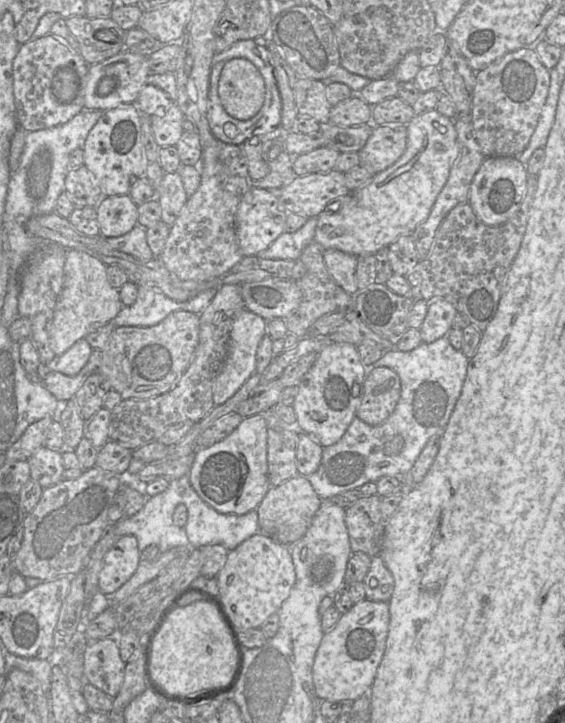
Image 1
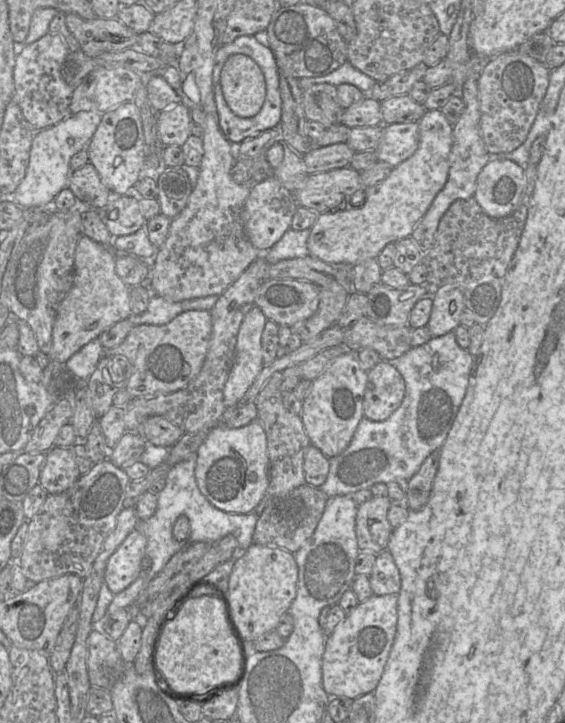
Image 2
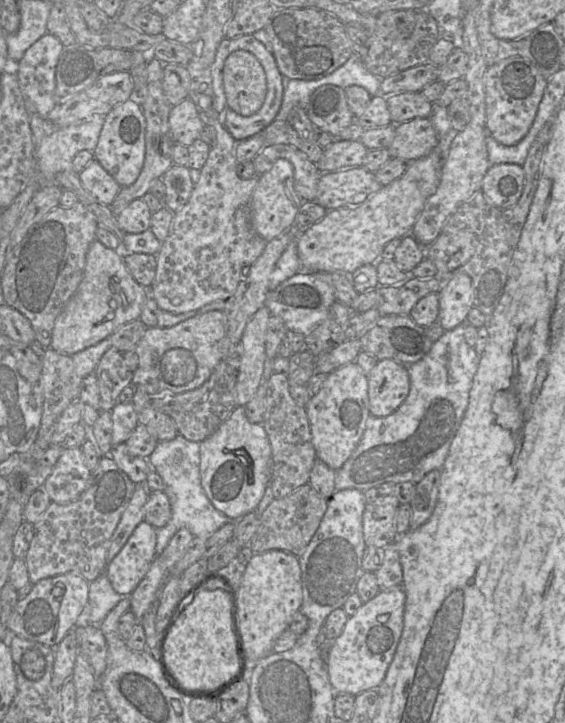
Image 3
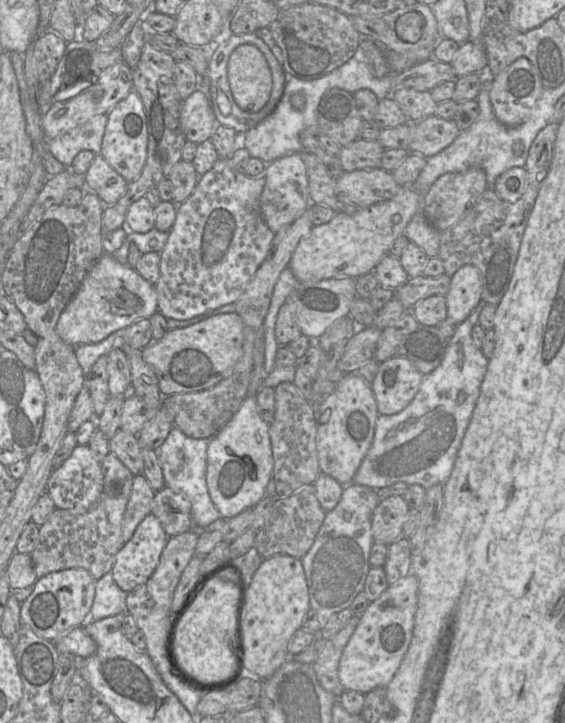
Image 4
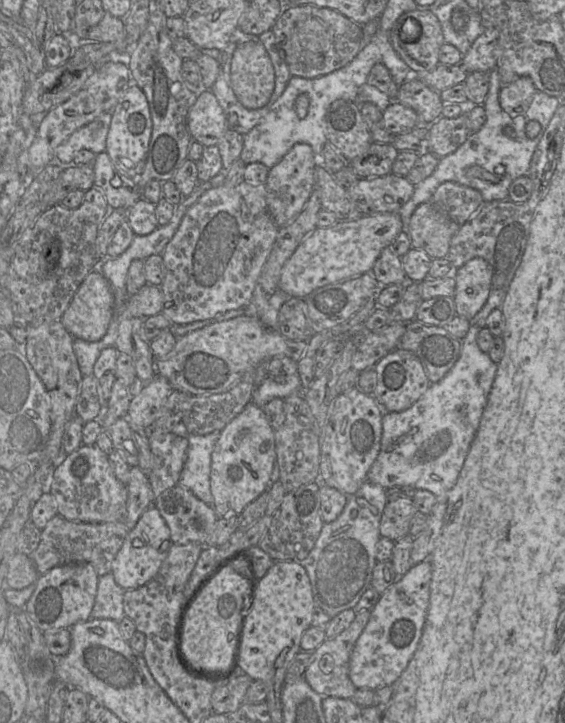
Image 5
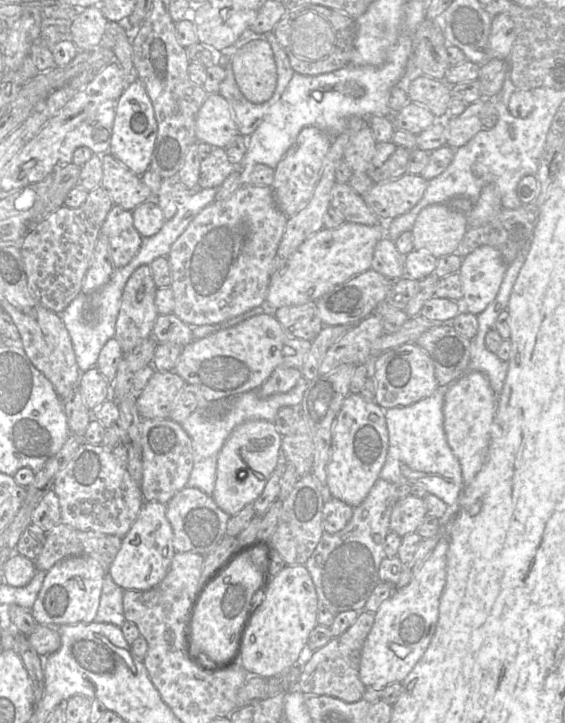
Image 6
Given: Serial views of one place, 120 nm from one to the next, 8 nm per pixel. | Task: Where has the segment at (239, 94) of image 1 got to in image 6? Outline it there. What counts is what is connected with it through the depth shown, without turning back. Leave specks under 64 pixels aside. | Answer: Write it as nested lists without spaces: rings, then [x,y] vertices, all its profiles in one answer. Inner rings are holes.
[[[252,40],[231,58],[240,92],[253,104],[268,101],[277,85],[277,68],[267,40]]]

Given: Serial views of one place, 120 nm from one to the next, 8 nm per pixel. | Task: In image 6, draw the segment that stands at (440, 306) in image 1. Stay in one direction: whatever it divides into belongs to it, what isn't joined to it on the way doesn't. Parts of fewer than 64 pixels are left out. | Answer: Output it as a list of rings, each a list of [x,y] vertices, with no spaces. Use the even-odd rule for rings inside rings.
[[[480,246],[462,259],[459,275],[466,311],[482,313],[496,298],[507,267],[492,246]]]

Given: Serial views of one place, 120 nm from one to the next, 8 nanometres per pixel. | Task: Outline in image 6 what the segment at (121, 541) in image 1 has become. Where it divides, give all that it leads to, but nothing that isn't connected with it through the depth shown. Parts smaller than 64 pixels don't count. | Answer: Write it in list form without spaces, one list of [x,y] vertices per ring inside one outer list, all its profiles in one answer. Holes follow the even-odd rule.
[[[145,502],[128,533],[122,538],[121,547],[108,573],[124,591],[146,591],[164,579],[175,553],[173,529],[166,517],[166,504]],[[136,535],[140,536],[139,544],[133,544]]]

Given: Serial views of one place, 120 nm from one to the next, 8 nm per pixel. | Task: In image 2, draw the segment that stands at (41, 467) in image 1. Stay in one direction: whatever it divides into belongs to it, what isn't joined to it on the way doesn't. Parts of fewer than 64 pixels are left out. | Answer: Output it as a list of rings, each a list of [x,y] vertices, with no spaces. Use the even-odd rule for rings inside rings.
[[[53,447],[46,453],[39,484],[49,494],[57,494],[70,488],[80,476],[72,450]]]

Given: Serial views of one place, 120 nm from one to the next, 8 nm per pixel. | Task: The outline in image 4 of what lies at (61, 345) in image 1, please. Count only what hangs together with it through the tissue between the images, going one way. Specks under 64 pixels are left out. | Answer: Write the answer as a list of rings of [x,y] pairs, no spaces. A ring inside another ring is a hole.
[[[104,253],[89,269],[77,292],[60,314],[55,332],[64,342],[74,347],[80,344],[95,344],[114,332],[122,332],[139,319],[151,317],[157,310],[155,285],[145,280],[128,264],[121,264],[113,255]]]

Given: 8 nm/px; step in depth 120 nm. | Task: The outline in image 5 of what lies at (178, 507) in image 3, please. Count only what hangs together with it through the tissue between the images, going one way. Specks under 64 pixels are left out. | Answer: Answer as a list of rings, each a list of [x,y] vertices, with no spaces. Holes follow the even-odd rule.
[[[180,421],[171,432],[188,440],[186,460],[177,485],[190,490],[198,499],[214,507],[210,490],[211,457],[221,431],[195,435],[189,433]]]

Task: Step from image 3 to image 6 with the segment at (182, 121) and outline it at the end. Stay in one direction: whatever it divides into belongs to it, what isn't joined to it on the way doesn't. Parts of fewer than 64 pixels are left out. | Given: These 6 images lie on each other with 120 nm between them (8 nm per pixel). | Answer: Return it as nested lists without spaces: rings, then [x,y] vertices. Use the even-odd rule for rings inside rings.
[[[219,93],[208,94],[196,116],[196,140],[224,149],[238,133],[228,101]]]

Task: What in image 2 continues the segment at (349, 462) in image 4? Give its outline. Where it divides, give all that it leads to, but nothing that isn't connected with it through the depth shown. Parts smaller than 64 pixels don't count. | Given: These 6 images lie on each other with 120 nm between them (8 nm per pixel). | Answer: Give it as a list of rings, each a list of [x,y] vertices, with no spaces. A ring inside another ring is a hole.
[[[345,351],[329,362],[325,371],[312,382],[310,394],[302,401],[302,419],[305,432],[312,445],[326,457],[340,455],[350,444],[364,417],[363,398],[368,381],[357,352]]]

